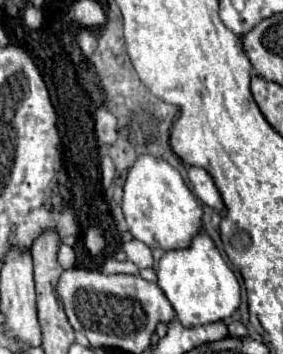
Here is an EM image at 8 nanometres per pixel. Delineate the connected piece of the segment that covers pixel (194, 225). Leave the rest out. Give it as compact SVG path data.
M146 153L138 155L134 165L128 169L122 213L134 239L144 241L152 249L160 247L168 251L186 247L190 239L202 229L202 207L198 207L198 201L184 183L180 171L174 169L166 159Z

